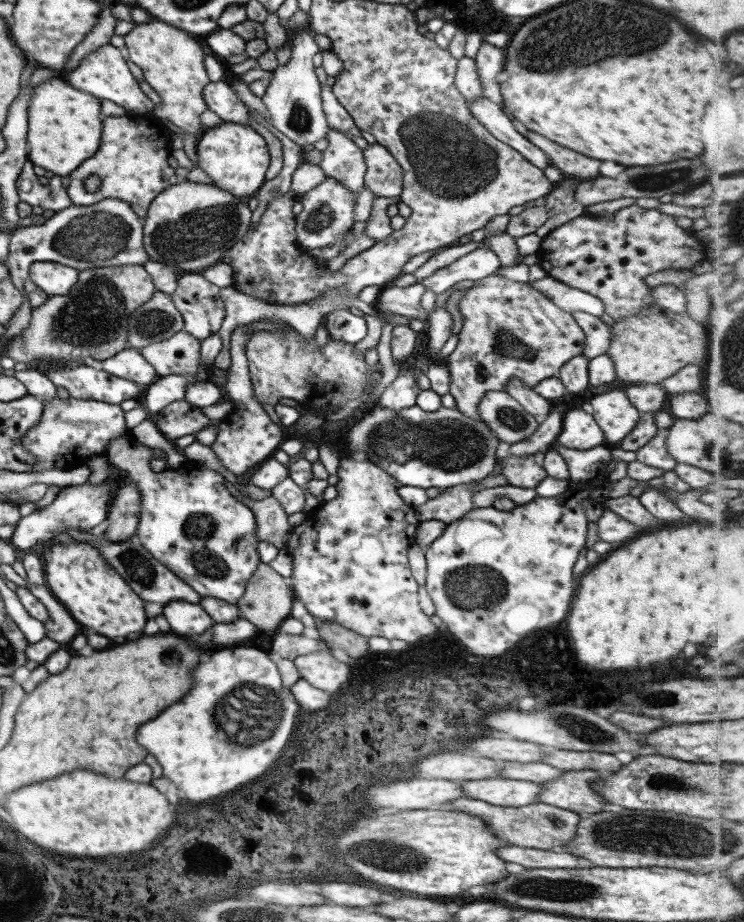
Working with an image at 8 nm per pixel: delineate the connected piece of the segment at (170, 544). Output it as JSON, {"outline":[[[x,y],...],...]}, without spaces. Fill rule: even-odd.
{"outline":[[[130,431],[111,440],[105,452],[107,460],[119,471],[119,476],[115,478],[116,489],[132,483],[141,494],[141,517],[135,535],[142,547],[189,584],[201,598],[218,598],[237,605],[244,596],[247,580],[261,564],[256,539],[258,528],[252,509],[239,500],[239,495],[219,472],[206,468],[203,463],[186,458],[186,462],[178,468],[167,466],[162,472],[152,471],[150,460],[156,458],[156,450],[140,442]]]}

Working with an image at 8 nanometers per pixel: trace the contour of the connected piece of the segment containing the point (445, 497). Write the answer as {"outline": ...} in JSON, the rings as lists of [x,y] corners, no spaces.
{"outline":[[[478,481],[456,485],[442,491],[435,498],[416,507],[415,513],[419,522],[439,520],[448,525],[460,520],[467,512],[475,508],[473,494],[477,491]]]}

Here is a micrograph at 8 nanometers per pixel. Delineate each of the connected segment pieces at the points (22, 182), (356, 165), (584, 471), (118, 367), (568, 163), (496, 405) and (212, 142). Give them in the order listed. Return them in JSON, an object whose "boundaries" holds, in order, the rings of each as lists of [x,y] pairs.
{"boundaries":[[[[30,162],[20,173],[17,190],[20,200],[30,206],[41,206],[46,210],[58,212],[73,204],[58,176],[55,175],[46,186],[42,186]]],[[[331,130],[327,134],[328,147],[322,151],[320,168],[328,178],[334,178],[350,192],[359,194],[365,187],[367,164],[363,149],[346,133]]],[[[557,442],[554,448],[566,461],[571,481],[596,481],[604,475],[604,470],[611,461],[611,451],[604,445],[595,446],[590,450],[576,450]]],[[[132,348],[121,350],[114,356],[101,360],[100,366],[102,370],[114,376],[131,380],[146,388],[160,377],[142,353]]],[[[503,108],[503,112],[510,118],[515,130],[522,136],[525,136],[534,146],[537,146],[550,159],[551,166],[559,168],[565,176],[573,176],[578,178],[594,178],[598,176],[598,168],[600,168],[600,160],[592,160],[588,156],[582,156],[578,152],[572,152],[568,148],[562,148],[558,144],[554,144],[552,140],[546,140],[544,136],[536,132],[530,132],[518,120],[512,118],[510,110]]],[[[488,391],[478,403],[478,412],[504,446],[532,436],[540,423],[506,391]]],[[[223,122],[215,128],[205,129],[205,132],[196,142],[198,167],[212,179],[212,186],[230,192],[232,196],[247,200],[256,196],[262,184],[266,182],[266,171],[270,164],[270,153],[263,136],[251,127]]]]}

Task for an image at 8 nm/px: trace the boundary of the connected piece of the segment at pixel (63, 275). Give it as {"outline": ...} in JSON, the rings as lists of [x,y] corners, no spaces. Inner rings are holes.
{"outline":[[[33,262],[29,279],[49,296],[66,296],[78,282],[79,271],[57,262]]]}

